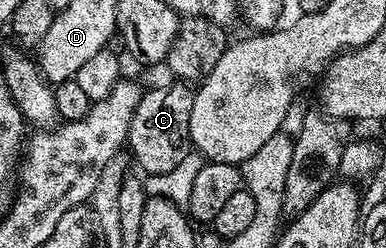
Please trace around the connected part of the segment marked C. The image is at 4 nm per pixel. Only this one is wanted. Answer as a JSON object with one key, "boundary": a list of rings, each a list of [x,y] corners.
{"boundary":[[[179,80],[170,84],[144,93],[127,133],[126,145],[135,149],[136,164],[150,176],[172,172],[189,153],[189,114],[193,112],[195,90]]]}

